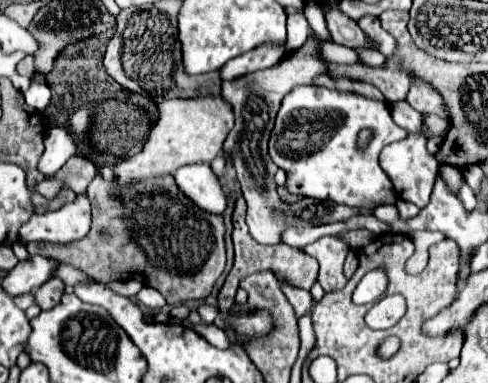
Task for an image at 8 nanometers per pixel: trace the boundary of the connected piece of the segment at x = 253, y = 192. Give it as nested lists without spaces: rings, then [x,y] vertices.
[[[314,35],[308,37],[304,47],[300,47],[292,55],[286,55],[274,67],[250,73],[250,75],[240,77],[236,81],[224,81],[222,83],[222,99],[226,99],[226,103],[232,105],[234,119],[236,119],[234,129],[226,137],[222,151],[232,159],[232,165],[236,169],[238,183],[242,187],[242,195],[248,203],[246,221],[250,227],[250,235],[258,243],[280,243],[280,233],[288,225],[324,225],[324,223],[332,223],[332,221],[346,221],[354,215],[354,209],[350,209],[350,207],[330,203],[330,201],[318,201],[318,199],[312,199],[312,203],[314,203],[312,207],[300,205],[300,207],[296,207],[298,211],[290,211],[290,205],[286,205],[278,199],[276,183],[274,183],[274,173],[278,167],[274,167],[274,163],[268,155],[268,137],[270,137],[270,131],[274,127],[274,117],[278,113],[282,97],[286,93],[290,93],[294,87],[310,85],[310,83],[318,85],[318,87],[356,93],[356,95],[362,95],[368,99],[390,103],[388,99],[384,99],[384,95],[374,85],[358,83],[358,81],[346,79],[346,77],[332,79],[330,75],[326,75],[326,63],[318,55],[318,45],[314,43]]]

